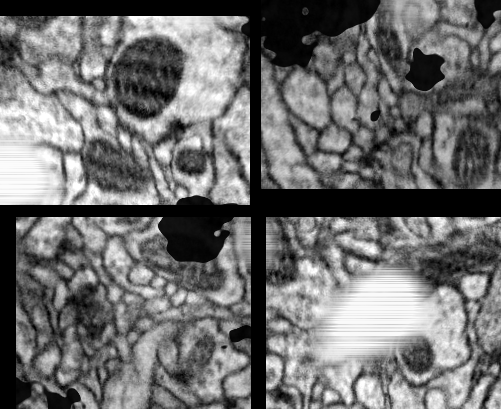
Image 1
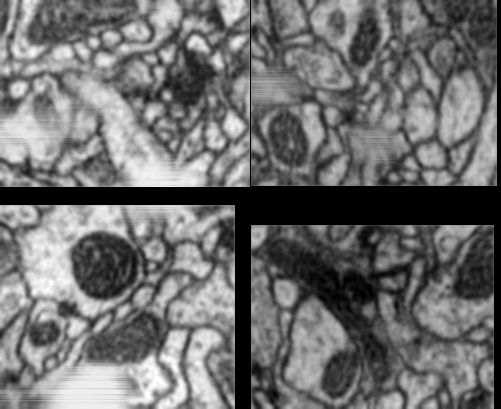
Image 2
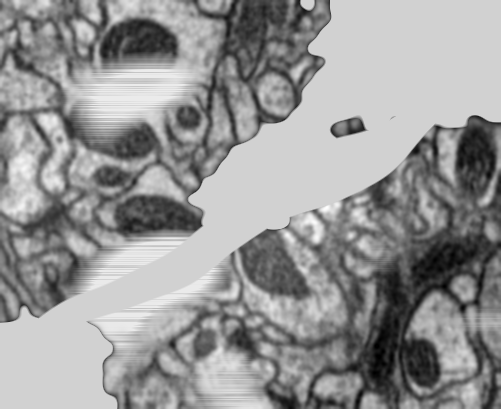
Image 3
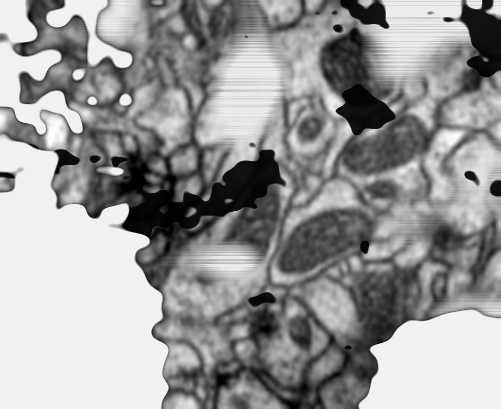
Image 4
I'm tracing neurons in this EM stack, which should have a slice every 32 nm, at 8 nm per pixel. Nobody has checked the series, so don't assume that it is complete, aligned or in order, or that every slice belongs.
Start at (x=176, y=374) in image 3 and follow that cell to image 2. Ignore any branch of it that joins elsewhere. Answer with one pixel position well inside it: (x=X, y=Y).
(x=85, y=126)

